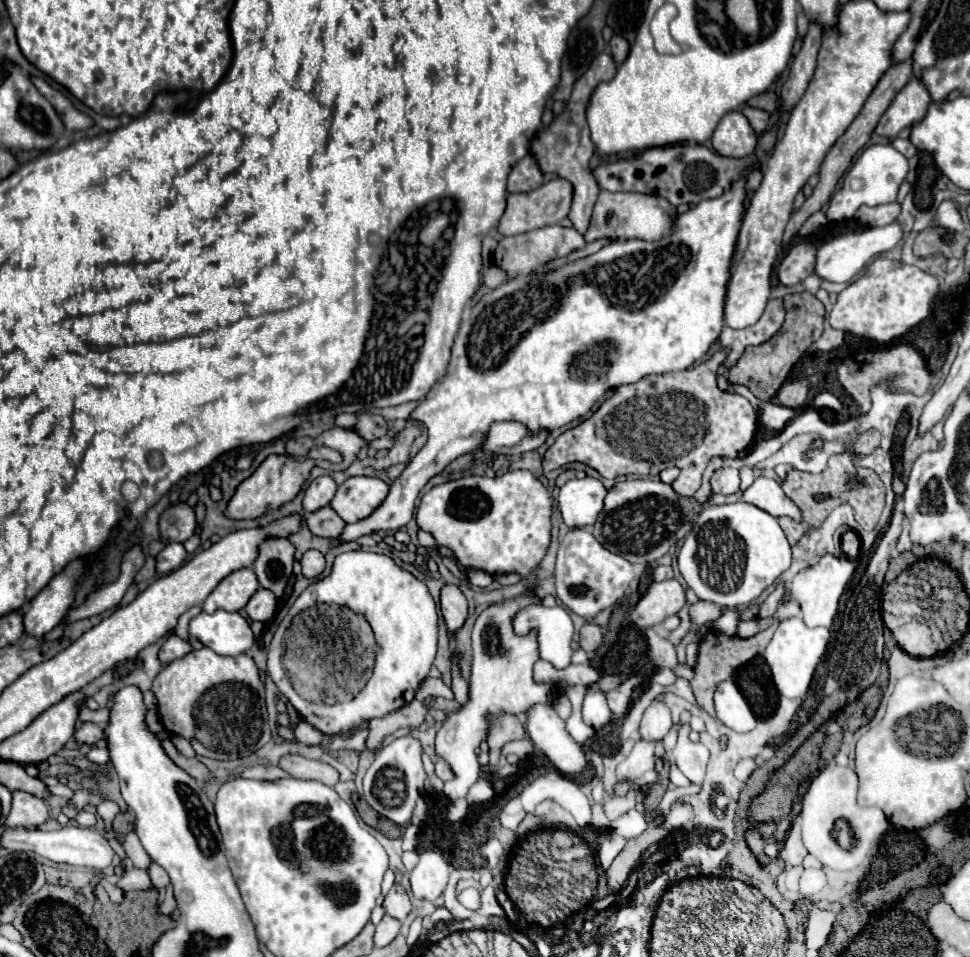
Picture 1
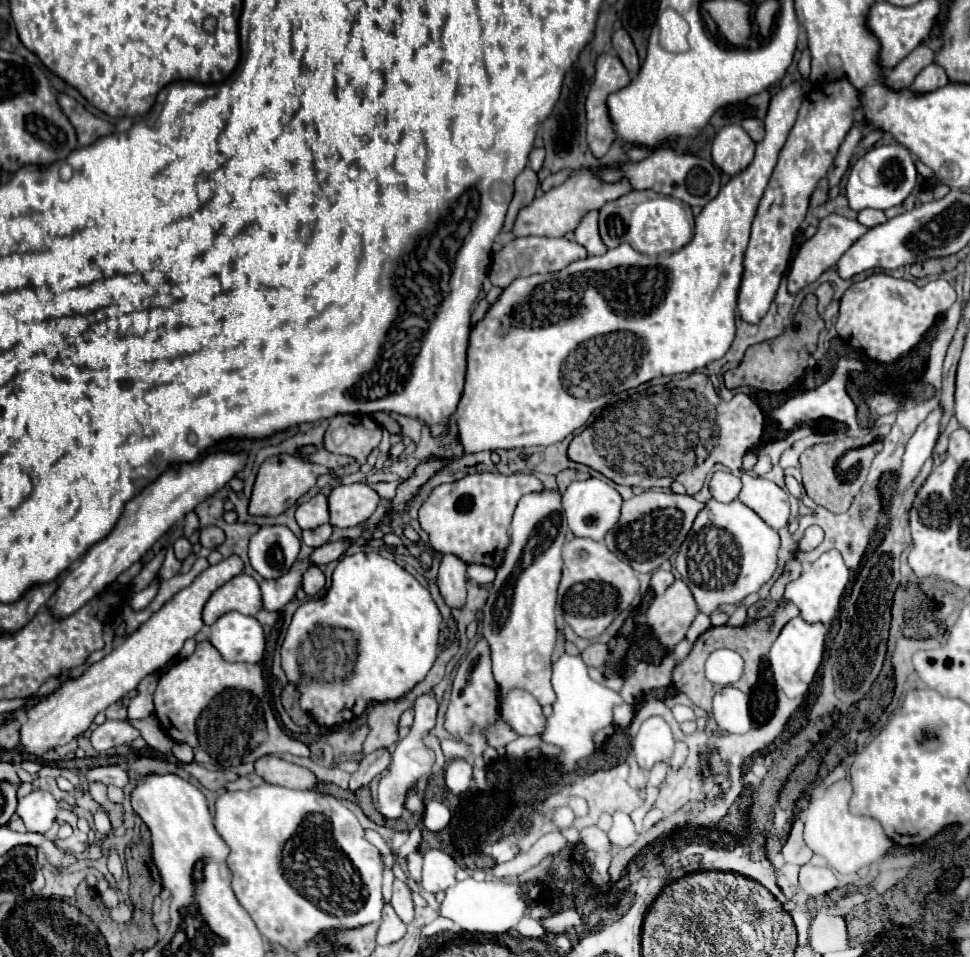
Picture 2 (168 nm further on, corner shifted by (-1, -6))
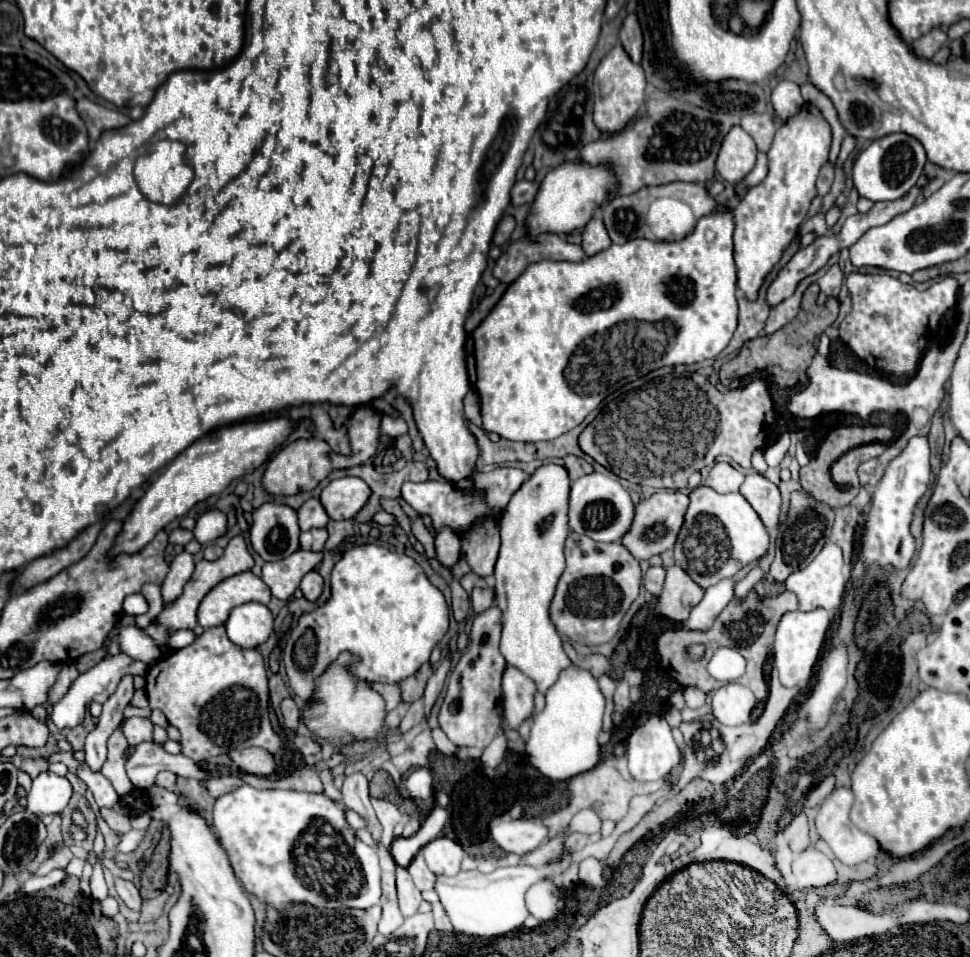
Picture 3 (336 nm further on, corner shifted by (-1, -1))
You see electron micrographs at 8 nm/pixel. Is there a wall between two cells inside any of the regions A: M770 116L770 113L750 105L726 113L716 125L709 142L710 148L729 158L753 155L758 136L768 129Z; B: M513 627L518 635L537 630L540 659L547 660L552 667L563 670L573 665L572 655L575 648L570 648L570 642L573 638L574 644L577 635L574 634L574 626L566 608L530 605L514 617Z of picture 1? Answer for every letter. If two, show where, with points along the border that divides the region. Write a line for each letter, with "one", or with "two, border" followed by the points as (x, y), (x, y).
A: two, border (740, 110), (748, 123), (757, 136)
B: one

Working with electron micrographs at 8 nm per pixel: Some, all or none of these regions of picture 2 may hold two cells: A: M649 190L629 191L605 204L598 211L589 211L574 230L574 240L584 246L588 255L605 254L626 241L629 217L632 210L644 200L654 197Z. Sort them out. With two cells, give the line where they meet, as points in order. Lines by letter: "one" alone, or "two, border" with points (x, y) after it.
A: two, border (598, 211), (598, 236), (608, 248)

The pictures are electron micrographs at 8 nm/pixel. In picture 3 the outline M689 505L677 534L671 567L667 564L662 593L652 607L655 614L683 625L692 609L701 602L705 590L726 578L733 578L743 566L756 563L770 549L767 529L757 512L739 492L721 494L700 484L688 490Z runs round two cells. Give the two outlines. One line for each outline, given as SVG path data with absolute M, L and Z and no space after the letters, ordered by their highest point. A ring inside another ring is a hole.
M700 484L688 490L689 505L677 534L672 554L693 582L708 589L726 578L733 578L743 566L756 563L770 549L767 529L757 512L739 492L721 494Z
M671 562L671 567L667 564L662 593L655 599L652 607L655 614L660 614L665 618L683 625L687 621L692 609L701 602L705 590L701 585L693 582L689 574L680 565Z

